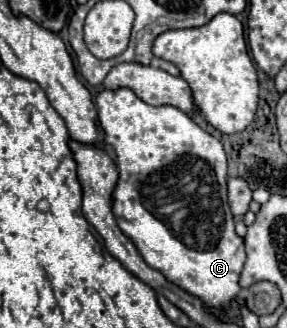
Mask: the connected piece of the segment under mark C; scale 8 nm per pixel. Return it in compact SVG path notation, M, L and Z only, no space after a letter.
M118 88L118 90L102 90L98 96L96 96L96 108L98 108L98 118L100 118L100 124L106 132L106 142L112 146L114 154L116 154L116 166L118 166L118 184L116 184L116 190L114 190L114 216L116 216L116 222L118 226L122 228L122 232L136 244L138 252L142 254L142 258L146 260L148 266L156 268L158 272L162 272L168 282L176 284L178 288L182 288L184 292L196 296L202 300L204 308L214 308L214 310L224 310L228 308L228 304L238 298L240 294L240 272L242 272L242 266L246 262L246 252L244 252L244 238L240 238L234 230L234 216L230 212L230 206L228 206L228 200L226 200L226 180L228 180L228 164L226 164L226 154L224 154L224 148L222 144L210 136L208 132L204 132L200 126L196 126L192 122L192 118L184 112L180 112L178 108L174 106L150 106L146 104L144 100L140 100L130 88Z

